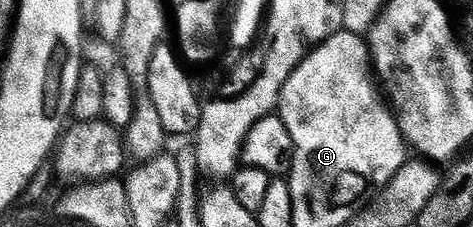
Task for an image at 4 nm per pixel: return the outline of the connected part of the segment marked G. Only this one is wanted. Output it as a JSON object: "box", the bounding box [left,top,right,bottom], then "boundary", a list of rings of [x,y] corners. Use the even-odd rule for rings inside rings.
{"box":[276,31,402,205],"boundary":[[[339,31],[307,52],[301,62],[318,65],[318,69],[342,65],[342,73],[298,73],[294,69],[279,95],[276,113],[295,145],[288,170],[292,203],[336,205],[336,193],[352,189],[352,177],[360,177],[360,157],[374,157],[374,147],[398,147],[402,132],[366,70],[368,57],[359,34]],[[356,67],[361,71],[354,73]]]}

